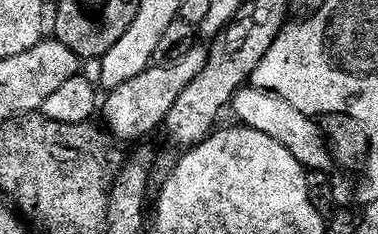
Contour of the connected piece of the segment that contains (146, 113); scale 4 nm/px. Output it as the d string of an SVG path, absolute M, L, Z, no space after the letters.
M197 43L182 59L174 59L167 63L153 63L142 75L122 83L118 88L107 94L108 98L102 101L103 124L109 133L117 139L132 141L135 137L144 137L157 128L163 126L164 120L170 115L170 107L178 103L178 95L198 79L202 67L208 62L208 45Z

